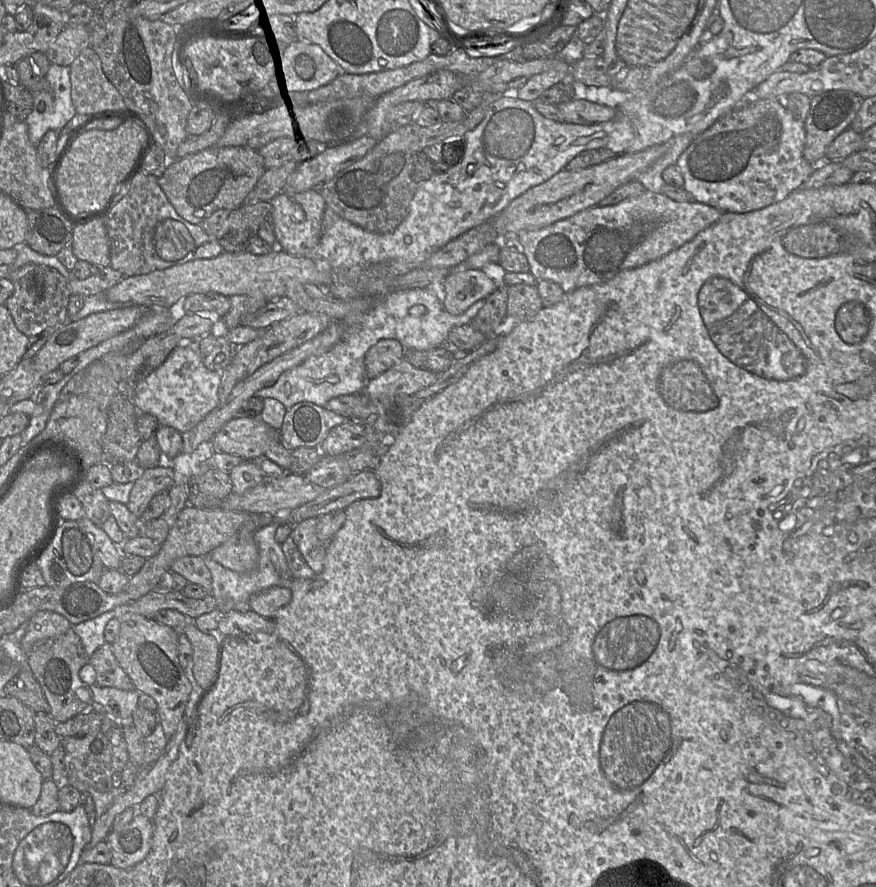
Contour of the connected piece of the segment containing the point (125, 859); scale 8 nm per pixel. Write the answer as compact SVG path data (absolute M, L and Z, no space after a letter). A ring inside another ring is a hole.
M138 812L122 828L112 829L106 838L115 867L129 869L143 861L153 843L153 821Z

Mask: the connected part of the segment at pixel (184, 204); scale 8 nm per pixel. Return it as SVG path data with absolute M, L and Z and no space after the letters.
M242 146L211 147L170 160L158 178L158 184L179 216L191 224L200 225L217 210L234 210L242 206L265 170L258 150Z

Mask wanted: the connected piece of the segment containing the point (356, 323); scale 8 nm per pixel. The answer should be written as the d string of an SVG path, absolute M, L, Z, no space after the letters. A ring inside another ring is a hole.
M428 288L398 290L376 299L365 312L350 312L341 323L342 339L328 352L308 358L302 364L283 372L274 385L258 390L254 396L261 399L274 398L285 409L300 402L311 402L324 407L337 396L363 393L369 381L366 375L365 355L381 339L396 339L404 349L427 352L442 346L449 332L458 326L470 324L485 305L485 299L478 300L464 313L452 315L446 311L442 301ZM413 306L424 306L425 314L412 316L409 310Z

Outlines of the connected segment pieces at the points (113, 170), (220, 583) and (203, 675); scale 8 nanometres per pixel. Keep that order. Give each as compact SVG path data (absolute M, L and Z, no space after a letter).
M132 120L114 130L89 129L77 137L56 175L59 197L65 209L74 218L106 210L116 187L128 174L138 152L145 145L144 129Z
M274 521L258 528L254 533L254 541L259 550L257 567L246 573L237 573L215 562L209 554L203 557L204 563L209 569L213 582L213 597L217 603L217 609L223 614L232 610L241 612L249 611L249 599L265 589L274 586L287 586L290 582L290 570L284 556L282 546L275 539L275 531L280 521Z
M194 623L183 628L193 648L192 674L198 688L208 691L216 682L219 671L217 634L205 634Z

